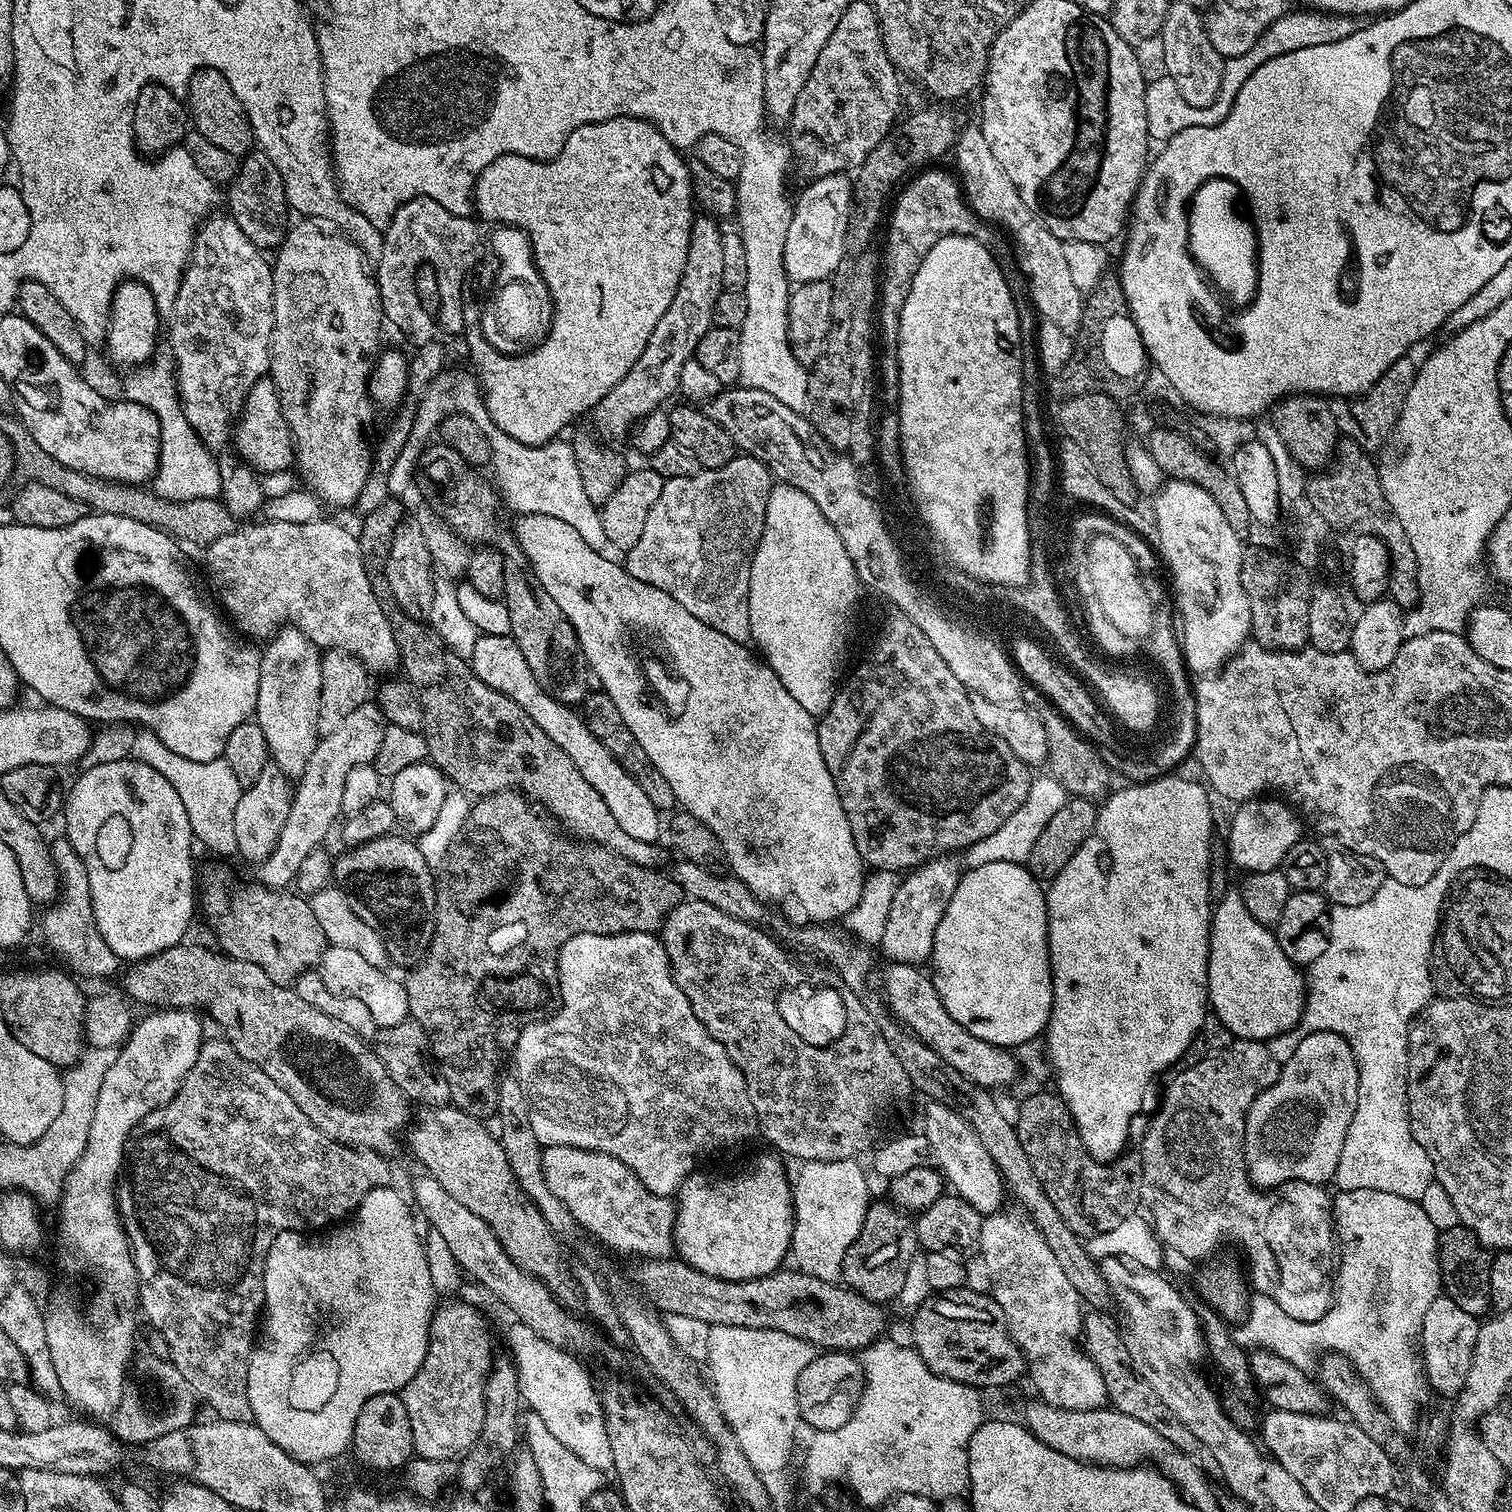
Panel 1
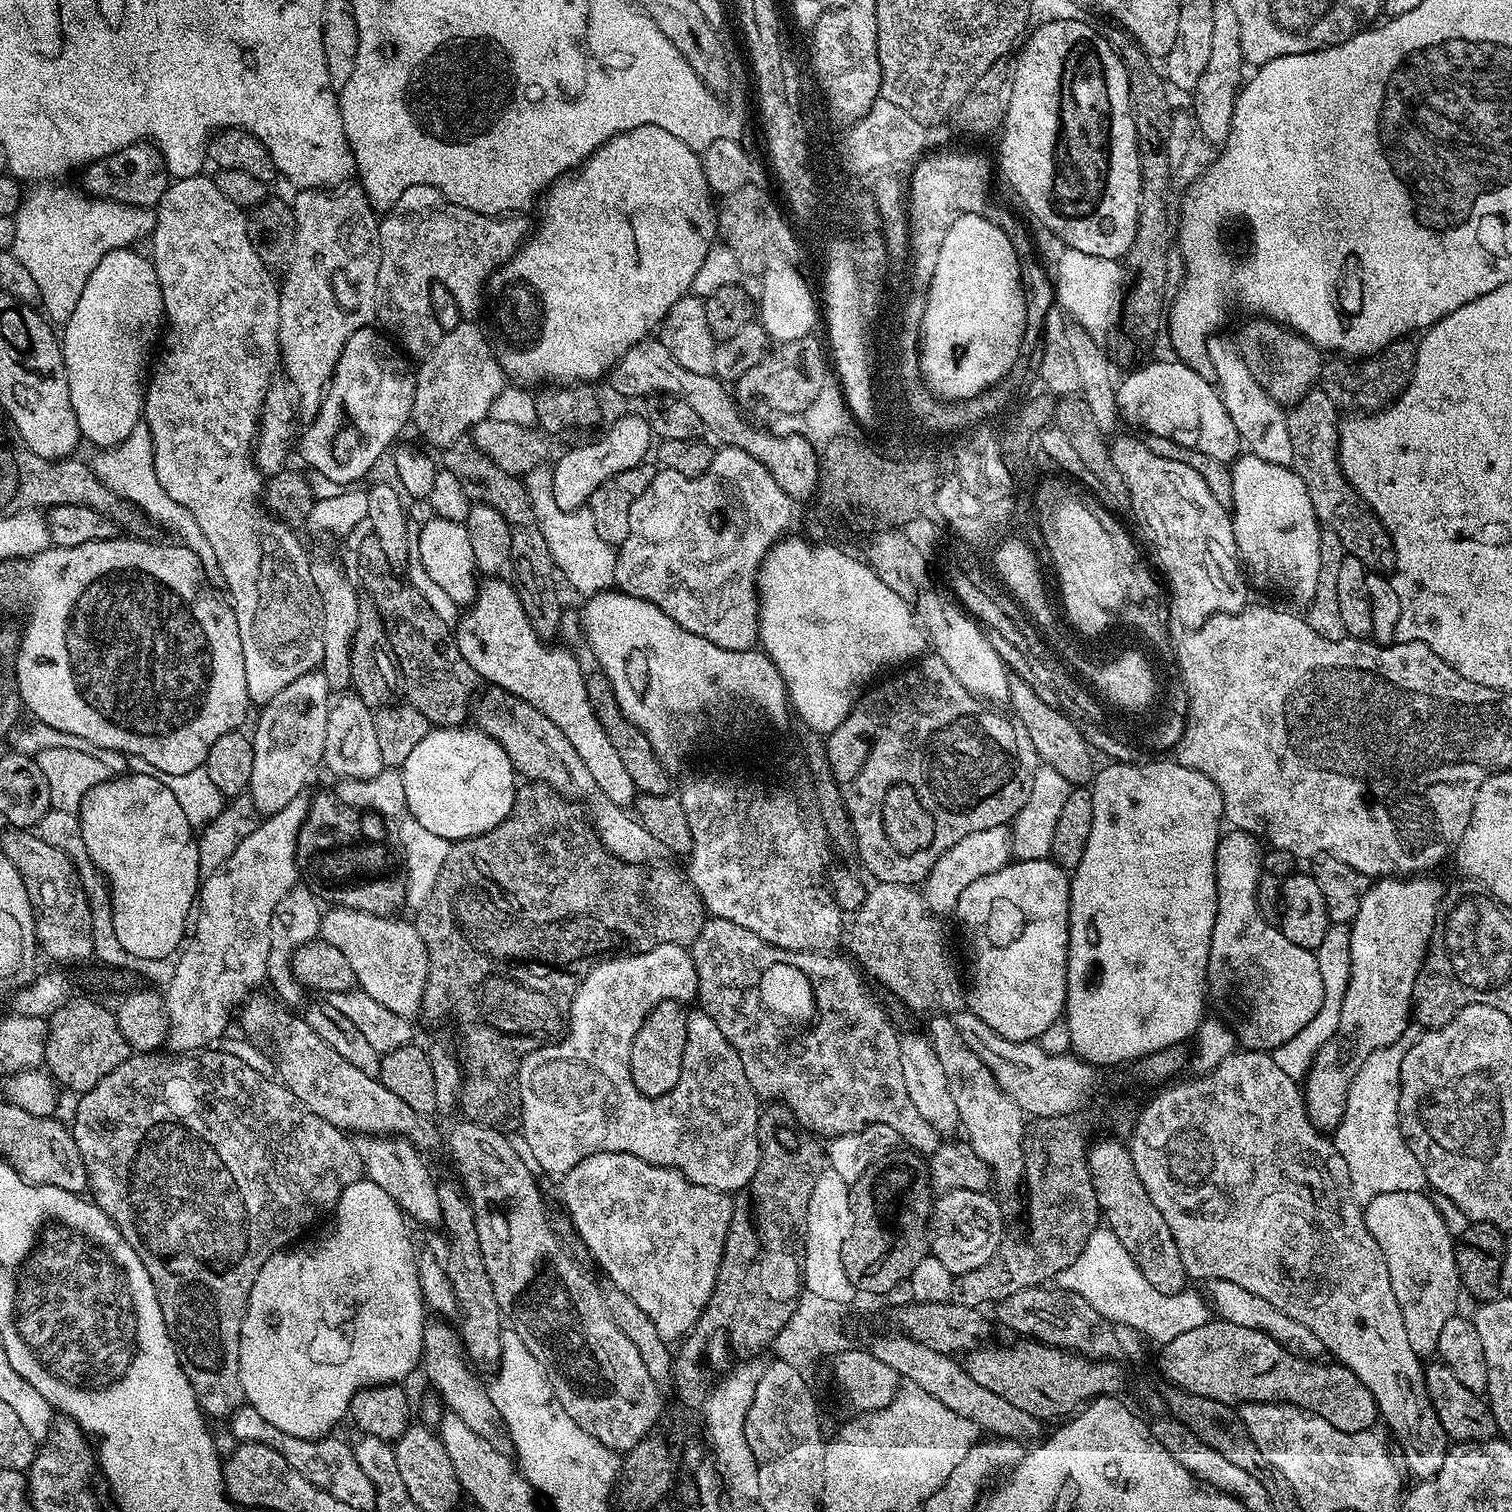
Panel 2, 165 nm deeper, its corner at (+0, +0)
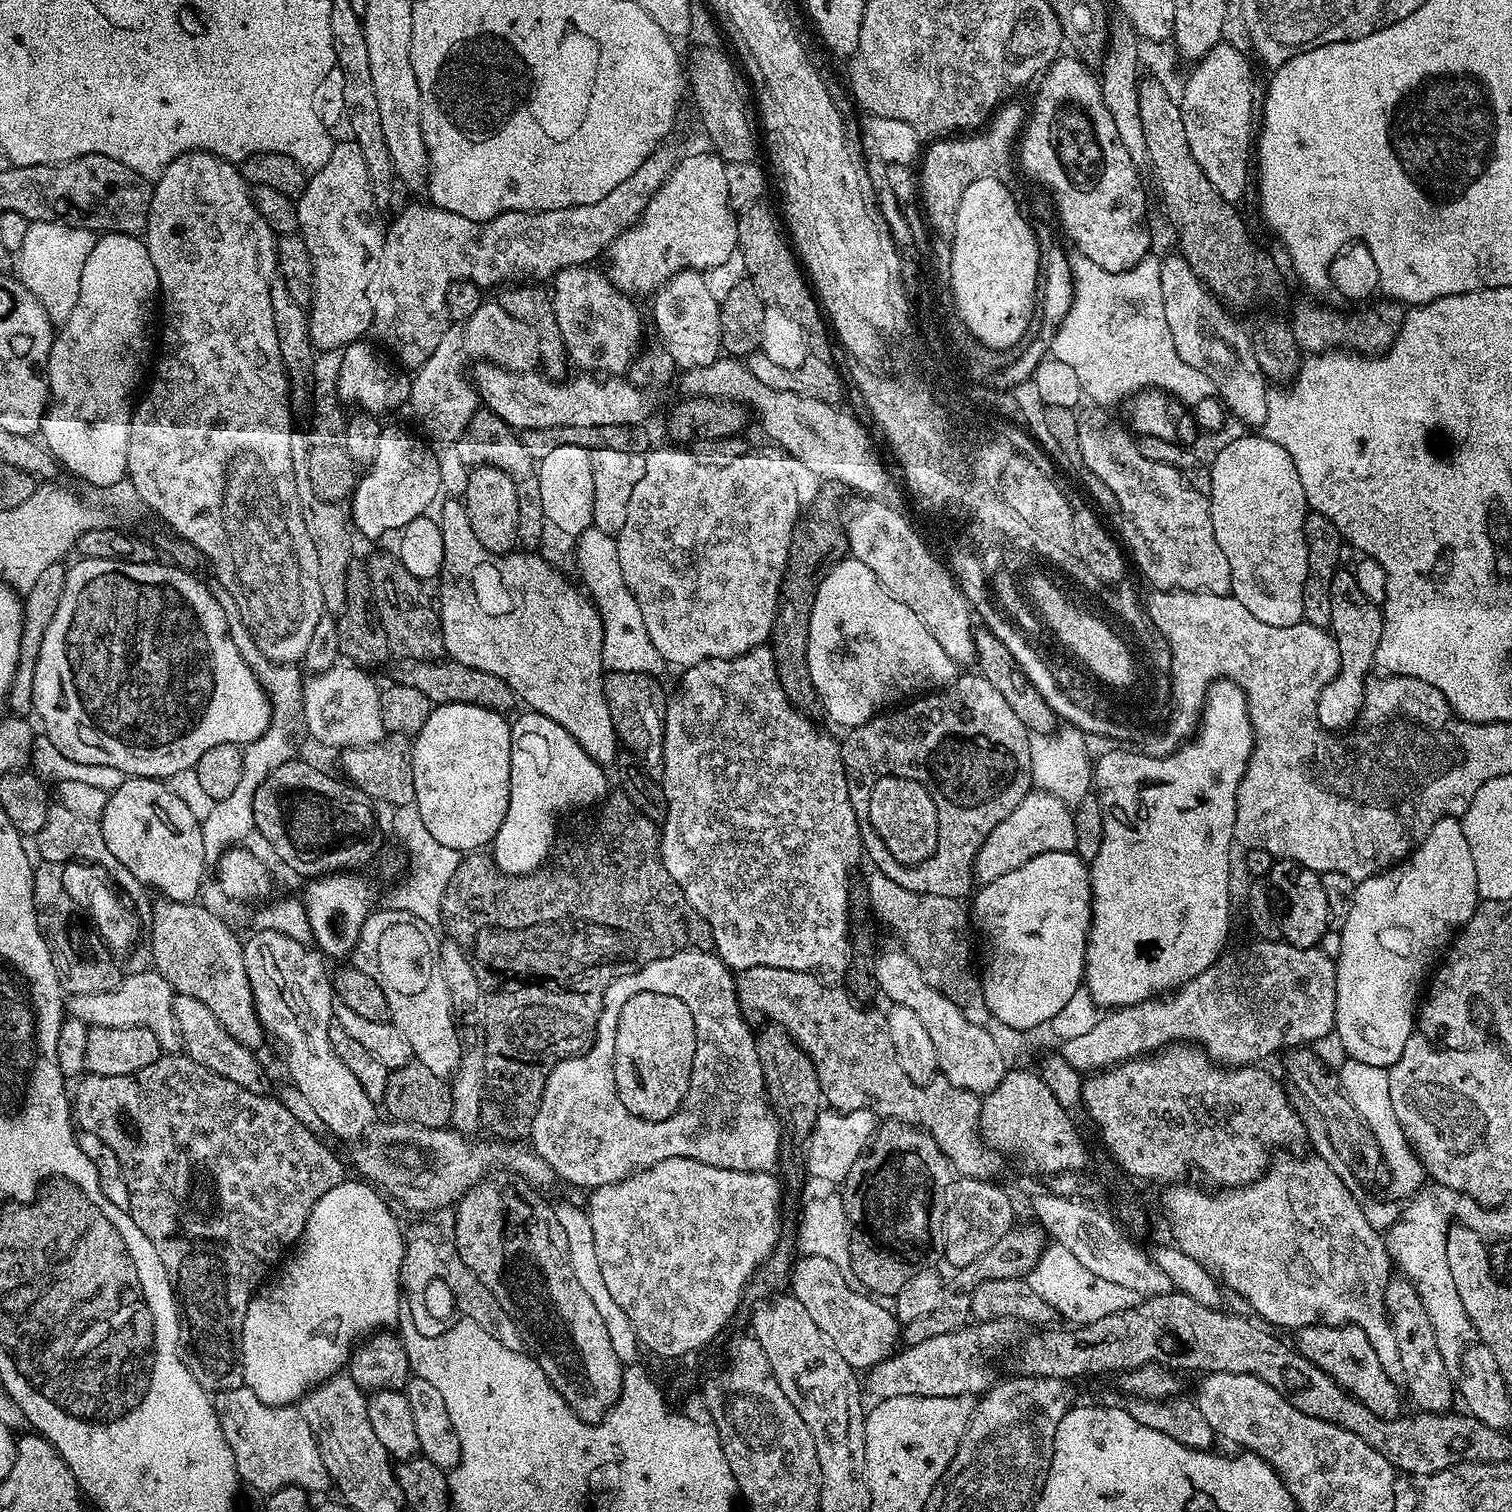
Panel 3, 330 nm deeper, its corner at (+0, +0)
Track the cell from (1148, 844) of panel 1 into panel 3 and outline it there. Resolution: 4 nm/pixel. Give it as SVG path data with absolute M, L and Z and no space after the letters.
M1217 680L1208 688L1208 694L1205 701L1205 709L1212 711L1212 717L1205 719L1199 725L1198 731L1187 742L1180 745L1175 752L1171 752L1169 756L1146 756L1139 751L1136 752L1108 752L1101 760L1097 759L1094 764L1094 788L1100 797L1100 805L1102 806L1102 846L1098 846L1098 854L1090 861L1090 875L1092 877L1092 925L1088 931L1088 945L1086 946L1086 958L1084 959L1084 979L1088 992L1094 998L1094 1002L1100 1005L1104 1010L1117 1010L1119 1008L1128 1008L1131 1004L1140 1004L1144 1000L1151 1000L1157 994L1168 994L1186 983L1190 978L1194 978L1198 974L1202 974L1202 970L1206 970L1215 960L1219 960L1225 951L1224 943L1228 940L1228 923L1232 920L1232 844L1234 845L1234 837L1236 834L1236 791L1242 778L1244 771L1248 765L1248 760L1252 757L1252 723L1248 717L1248 703L1244 698L1244 691L1237 686L1232 680Z

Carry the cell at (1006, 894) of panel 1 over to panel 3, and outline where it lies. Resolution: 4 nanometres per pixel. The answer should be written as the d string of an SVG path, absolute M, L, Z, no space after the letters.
M1047 852L1038 854L1038 858L1030 858L1026 866L1018 866L1018 870L1010 870L1010 874L1002 874L1002 878L994 878L994 882L983 885L975 893L976 901L970 904L970 920L980 931L984 939L984 972L980 976L980 984L984 987L984 997L988 1007L988 1015L991 1019L1005 1023L1006 1026L1015 1028L1020 1034L1024 1034L1027 1028L1036 1028L1039 1024L1051 1025L1054 1014L1074 998L1074 994L1082 987L1084 979L1084 959L1086 958L1086 946L1088 945L1088 931L1092 925L1092 877L1090 868L1085 861L1081 860L1075 852Z

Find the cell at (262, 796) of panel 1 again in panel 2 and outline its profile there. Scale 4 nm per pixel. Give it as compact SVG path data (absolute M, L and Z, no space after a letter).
M322 670L302 674L302 678L294 678L286 690L282 690L259 709L260 717L256 720L256 729L250 732L254 746L254 770L250 774L247 795L251 797L253 806L261 817L267 818L278 814L286 802L298 798L305 791L304 787L312 780L316 767L321 767L326 746L326 722L330 707L330 689L326 682L326 674Z

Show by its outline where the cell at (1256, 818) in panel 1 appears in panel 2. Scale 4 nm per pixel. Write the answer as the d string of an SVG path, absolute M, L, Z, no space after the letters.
M1228 830L1221 835L1216 848L1216 889L1218 890L1218 914L1214 918L1214 934L1208 959L1206 988L1220 1000L1240 1008L1240 1021L1234 1031L1241 1049L1249 1052L1272 1053L1275 1048L1290 1042L1298 1030L1310 1026L1310 1018L1322 1010L1322 970L1318 970L1318 958L1311 948L1294 946L1290 938L1281 934L1279 927L1269 926L1262 918L1256 901L1256 884L1262 875L1261 841L1248 832Z

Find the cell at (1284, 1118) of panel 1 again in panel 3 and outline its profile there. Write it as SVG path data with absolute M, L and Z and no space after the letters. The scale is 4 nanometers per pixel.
M1454 816L1442 817L1399 864L1356 884L1350 914L1338 932L1340 956L1335 957L1334 1034L1344 1047L1345 1057L1387 1069L1402 1058L1402 1050L1406 1050L1406 1042L1418 1024L1418 1001L1430 976L1428 964L1435 965L1441 959L1450 941L1474 914L1482 899L1477 886L1470 842L1466 842L1463 823Z

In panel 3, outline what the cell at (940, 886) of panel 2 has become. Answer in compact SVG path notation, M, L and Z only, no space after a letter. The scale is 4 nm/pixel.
M1033 790L1014 806L1014 814L1002 818L982 842L972 864L974 880L983 886L994 882L994 878L1002 878L1002 874L1010 874L1010 870L1018 870L1018 866L1026 866L1026 862L1038 858L1038 854L1075 851L1072 808L1054 798L1054 794Z

